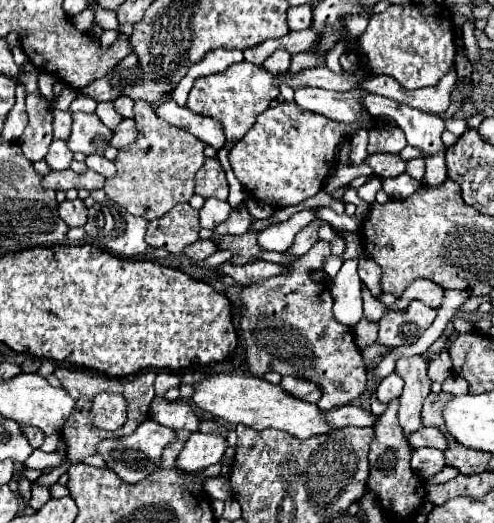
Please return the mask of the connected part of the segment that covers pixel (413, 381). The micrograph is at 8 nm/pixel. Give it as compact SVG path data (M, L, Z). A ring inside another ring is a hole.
M421 355L401 357L397 361L395 371L405 381L405 389L401 395L401 409L399 409L399 423L403 427L405 437L413 431L421 429L421 405L425 397L431 393L429 377L427 377L427 361Z

